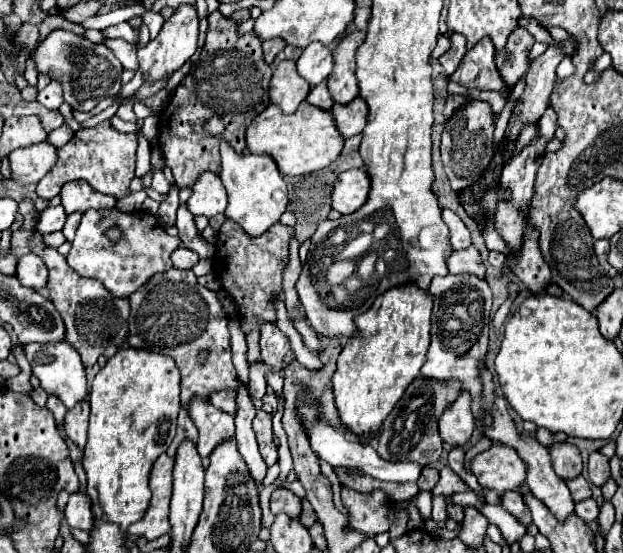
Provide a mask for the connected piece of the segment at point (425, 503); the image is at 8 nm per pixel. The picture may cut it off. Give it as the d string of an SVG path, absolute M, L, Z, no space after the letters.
M422 491L419 492L416 496L413 497L414 503L417 505L423 523L417 527L418 529L424 530L425 521L431 517L432 510L432 491Z

